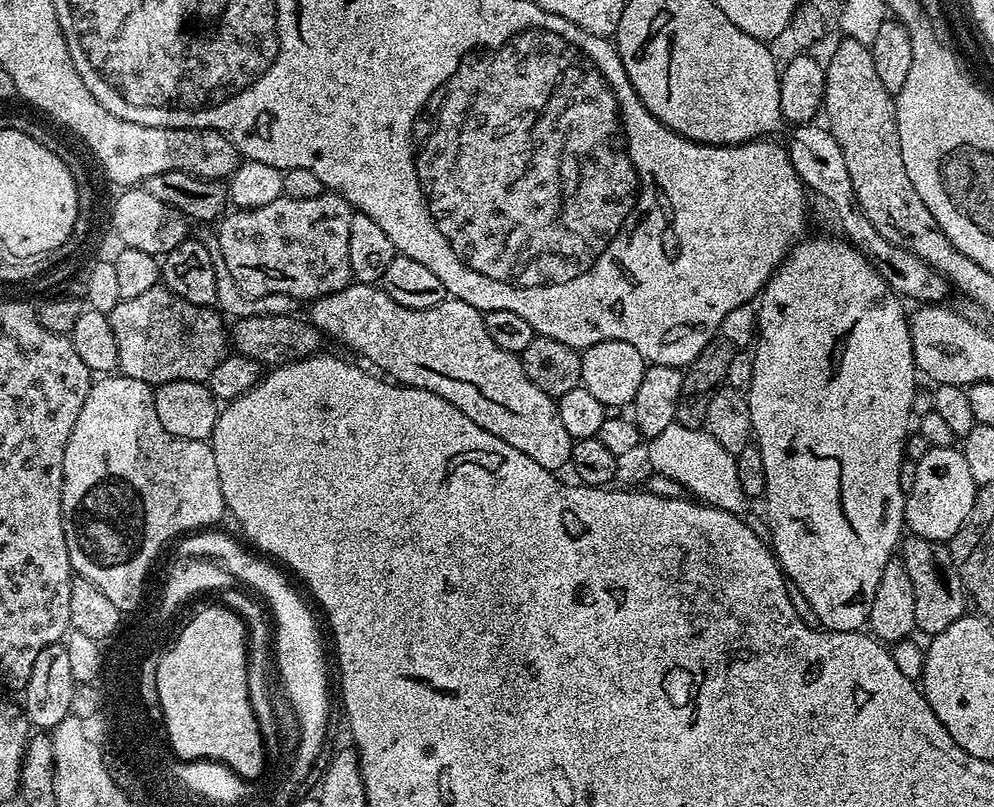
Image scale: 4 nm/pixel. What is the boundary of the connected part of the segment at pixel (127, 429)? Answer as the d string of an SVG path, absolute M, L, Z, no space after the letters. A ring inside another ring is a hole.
M108 374L97 379L92 389L86 394L86 402L82 402L82 410L74 422L74 430L66 442L66 454L62 458L62 526L66 538L66 550L70 554L70 566L75 575L86 578L118 606L122 614L131 614L141 607L140 599L144 596L144 579L160 552L160 547L168 539L179 537L181 534L191 534L197 530L216 526L223 516L226 516L224 499L222 498L222 486L218 478L218 462L214 462L214 450L208 440L183 440L166 430L158 419L156 409L156 393L153 385L146 382L138 382L138 378L130 378L123 374Z

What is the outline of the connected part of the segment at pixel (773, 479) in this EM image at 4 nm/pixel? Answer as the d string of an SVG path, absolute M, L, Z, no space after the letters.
M812 236L801 239L799 242L792 245L784 261L779 264L773 272L772 277L764 283L764 290L758 297L758 311L756 314L756 323L758 325L758 335L754 341L754 355L752 357L752 365L754 366L754 374L752 375L752 387L747 389L746 395L748 405L750 406L750 422L752 423L752 434L754 443L759 448L762 454L762 466L766 466L766 486L762 503L768 511L768 532L772 535L770 539L770 547L776 561L780 563L780 569L784 572L785 577L790 581L791 587L800 591L807 602L810 602L810 607L820 619L819 627L829 632L859 632L868 623L868 615L870 614L870 606L874 602L874 598L878 594L878 582L882 582L882 570L886 570L886 562L890 562L894 558L894 553L897 551L898 545L901 543L902 535L906 525L904 523L904 502L906 494L898 486L898 478L900 477L900 466L905 463L904 441L910 435L908 429L908 419L913 419L911 402L914 401L915 392L918 389L916 376L918 377L918 369L916 367L916 359L912 353L912 339L910 338L910 330L908 329L909 317L904 316L904 308L901 297L897 293L889 289L888 283L882 278L882 274L877 270L872 261L858 251L854 245L848 243L847 239L839 238L835 240L832 236Z

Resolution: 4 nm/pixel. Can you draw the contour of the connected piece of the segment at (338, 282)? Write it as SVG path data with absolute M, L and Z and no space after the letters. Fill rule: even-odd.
M325 190L320 196L315 196L307 200L306 198L290 198L289 196L280 195L274 202L269 202L266 206L258 206L257 208L245 208L243 210L232 210L227 213L219 221L218 227L215 229L215 236L218 238L218 246L222 250L222 258L226 270L230 270L230 278L234 278L234 282L238 282L238 286L248 296L265 296L266 294L290 294L301 302L311 302L325 296L326 294L334 294L338 290L342 290L347 284L353 283L352 271L350 270L350 222L354 215L354 209L348 204L337 192Z

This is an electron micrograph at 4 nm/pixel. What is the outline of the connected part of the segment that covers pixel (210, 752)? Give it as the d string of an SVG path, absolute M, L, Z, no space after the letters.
M204 606L202 614L199 618L194 618L192 629L184 632L184 640L179 640L176 644L176 652L172 656L168 656L168 660L161 667L160 678L160 697L162 702L168 708L168 728L170 732L167 734L167 741L173 752L180 757L181 760L189 761L219 761L226 767L230 768L237 776L245 777L246 772L256 772L260 768L260 756L264 754L264 737L260 735L260 723L256 721L255 711L252 708L251 698L248 696L248 677L250 669L248 669L248 636L244 633L246 627L245 621L242 619L238 611L221 610Z

